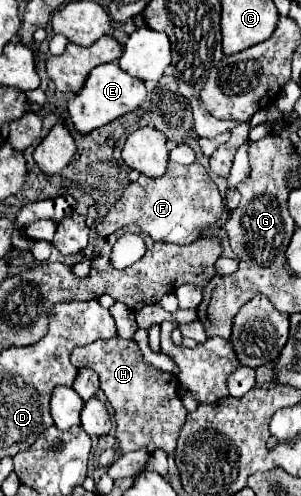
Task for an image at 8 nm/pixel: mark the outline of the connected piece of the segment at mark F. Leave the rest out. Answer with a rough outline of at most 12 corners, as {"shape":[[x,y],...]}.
{"shape":[[201,164],[129,182],[95,232],[195,242],[223,212]]}

